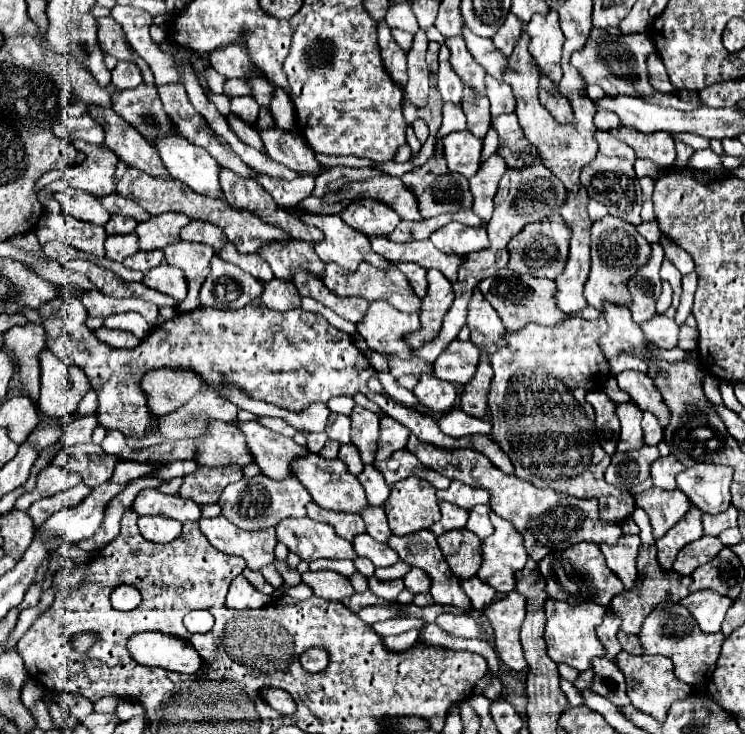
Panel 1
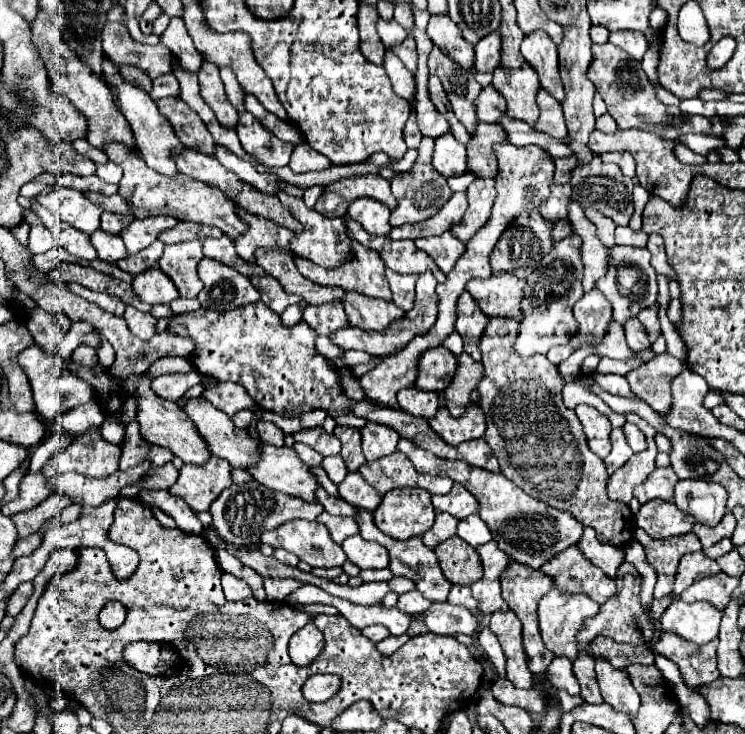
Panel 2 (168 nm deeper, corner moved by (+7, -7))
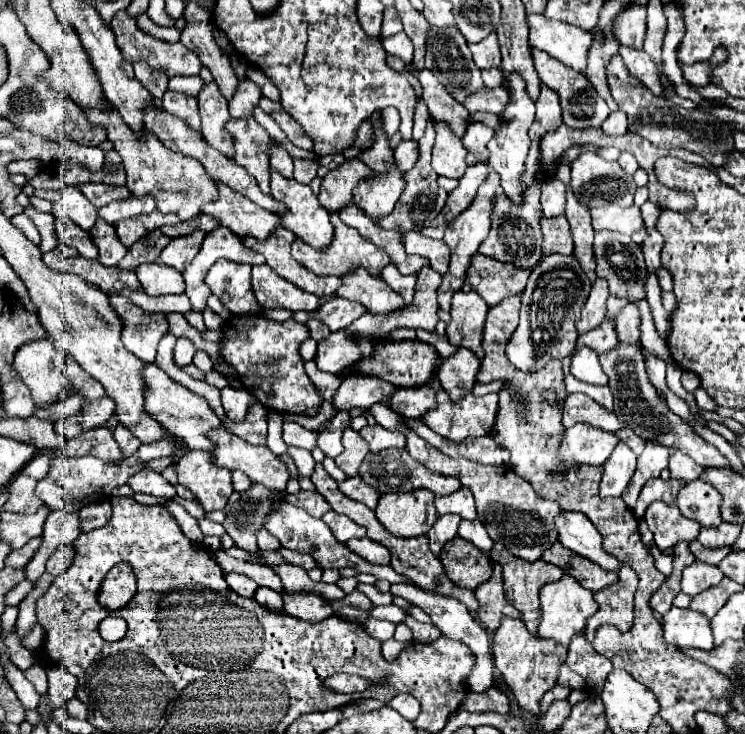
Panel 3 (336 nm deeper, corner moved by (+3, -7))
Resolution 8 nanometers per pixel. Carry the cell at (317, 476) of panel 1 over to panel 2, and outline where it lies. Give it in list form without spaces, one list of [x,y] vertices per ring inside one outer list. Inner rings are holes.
[[[262,444],[262,458],[248,472],[272,490],[294,494],[306,502],[318,504],[318,480],[312,470],[300,460],[294,448],[276,448],[270,444]]]

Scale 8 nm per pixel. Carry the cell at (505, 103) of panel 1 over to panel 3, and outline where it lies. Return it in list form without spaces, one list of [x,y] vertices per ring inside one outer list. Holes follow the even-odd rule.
[[[502,86],[500,88],[482,88],[464,100],[464,106],[468,112],[500,114],[506,104],[508,104],[508,92]]]

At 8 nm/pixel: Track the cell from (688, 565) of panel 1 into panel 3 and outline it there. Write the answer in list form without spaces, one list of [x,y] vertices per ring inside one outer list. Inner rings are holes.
[[[696,560],[692,566],[688,566],[684,570],[682,592],[688,594],[688,596],[696,596],[696,594],[716,586],[722,578],[724,578],[724,574],[720,572],[718,566],[712,566],[712,564]]]

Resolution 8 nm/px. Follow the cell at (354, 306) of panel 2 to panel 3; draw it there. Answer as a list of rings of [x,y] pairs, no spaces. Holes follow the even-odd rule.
[[[362,266],[346,272],[340,280],[342,286],[336,290],[336,296],[368,306],[368,312],[372,314],[386,314],[406,306],[398,292],[394,292],[380,276],[372,276]]]

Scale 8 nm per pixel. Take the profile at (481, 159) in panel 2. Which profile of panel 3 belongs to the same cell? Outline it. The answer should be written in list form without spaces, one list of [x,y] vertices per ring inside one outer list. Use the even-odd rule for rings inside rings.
[[[472,124],[464,136],[462,136],[462,144],[468,150],[466,162],[472,166],[476,162],[488,162],[488,142],[492,138],[494,130],[484,126],[484,124]]]

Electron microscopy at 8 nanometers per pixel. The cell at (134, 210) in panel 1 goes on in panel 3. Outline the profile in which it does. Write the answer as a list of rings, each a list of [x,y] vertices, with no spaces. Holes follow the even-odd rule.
[[[88,182],[88,184],[80,184],[78,186],[84,196],[96,206],[102,208],[112,200],[124,200],[130,198],[130,190],[126,186],[108,186],[108,184],[100,184],[100,182]]]

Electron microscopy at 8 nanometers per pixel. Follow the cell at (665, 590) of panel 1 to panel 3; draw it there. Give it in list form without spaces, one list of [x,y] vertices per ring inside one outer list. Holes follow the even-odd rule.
[[[622,566],[618,572],[618,582],[606,586],[594,594],[598,602],[598,612],[588,618],[586,634],[588,640],[600,624],[614,624],[620,632],[628,632],[634,622],[634,592],[636,592],[636,572],[630,566]]]

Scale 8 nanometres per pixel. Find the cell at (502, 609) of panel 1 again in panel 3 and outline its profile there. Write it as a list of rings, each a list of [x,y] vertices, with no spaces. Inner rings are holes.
[[[504,618],[504,622],[500,624],[500,630],[496,630],[496,634],[494,634],[492,652],[494,652],[494,666],[502,674],[504,682],[508,684],[512,694],[516,696],[520,708],[530,712],[532,716],[540,718],[542,716],[540,714],[542,696],[544,696],[544,692],[548,692],[556,686],[560,666],[564,664],[564,658],[566,658],[566,646],[556,646],[554,640],[542,640],[542,638],[530,634],[530,630],[526,628],[526,624],[522,620]]]

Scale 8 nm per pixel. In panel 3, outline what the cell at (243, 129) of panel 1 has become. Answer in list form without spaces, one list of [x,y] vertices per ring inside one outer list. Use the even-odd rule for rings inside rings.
[[[188,2],[184,16],[186,16],[188,24],[182,30],[180,42],[188,50],[198,54],[202,64],[212,72],[214,82],[220,86],[220,92],[224,94],[224,98],[230,100],[236,92],[238,78],[236,78],[234,68],[232,68],[232,54],[218,48],[218,44],[212,36],[212,30],[214,30],[212,14],[202,10],[200,6]]]

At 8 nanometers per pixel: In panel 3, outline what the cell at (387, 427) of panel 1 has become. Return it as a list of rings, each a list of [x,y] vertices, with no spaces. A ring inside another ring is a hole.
[[[364,426],[360,430],[360,436],[370,444],[370,450],[384,450],[384,448],[404,448],[406,446],[406,438],[400,432],[390,432],[382,426]]]

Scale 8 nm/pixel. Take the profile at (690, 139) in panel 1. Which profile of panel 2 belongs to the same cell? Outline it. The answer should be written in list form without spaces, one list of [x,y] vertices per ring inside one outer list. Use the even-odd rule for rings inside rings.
[[[684,134],[680,136],[680,142],[684,142],[692,152],[706,156],[710,150],[724,146],[724,138],[712,138],[712,136],[702,136],[702,134]]]

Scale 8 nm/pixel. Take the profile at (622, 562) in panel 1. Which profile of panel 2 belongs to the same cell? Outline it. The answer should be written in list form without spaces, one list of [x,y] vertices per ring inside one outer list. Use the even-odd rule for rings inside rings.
[[[586,528],[582,538],[580,538],[580,542],[578,542],[578,548],[588,556],[588,560],[594,566],[602,568],[606,572],[606,576],[616,578],[618,566],[624,562],[624,550],[622,550],[622,546],[602,544],[602,542],[596,540],[594,530]]]

